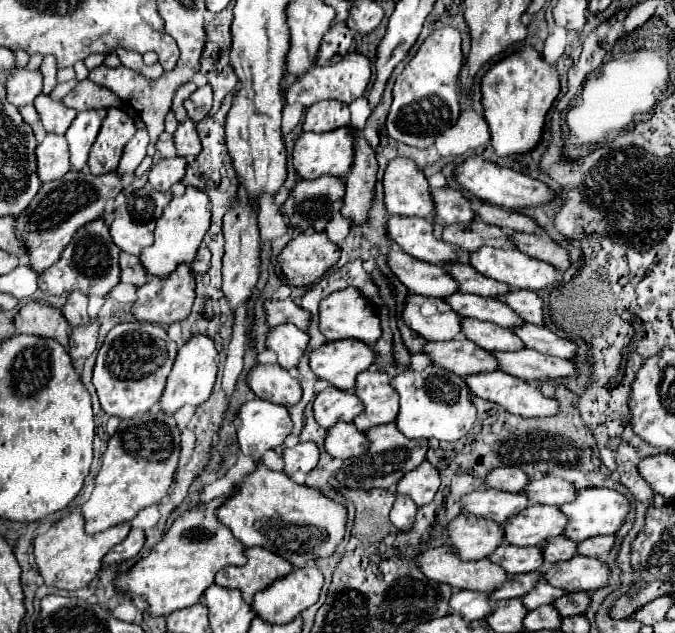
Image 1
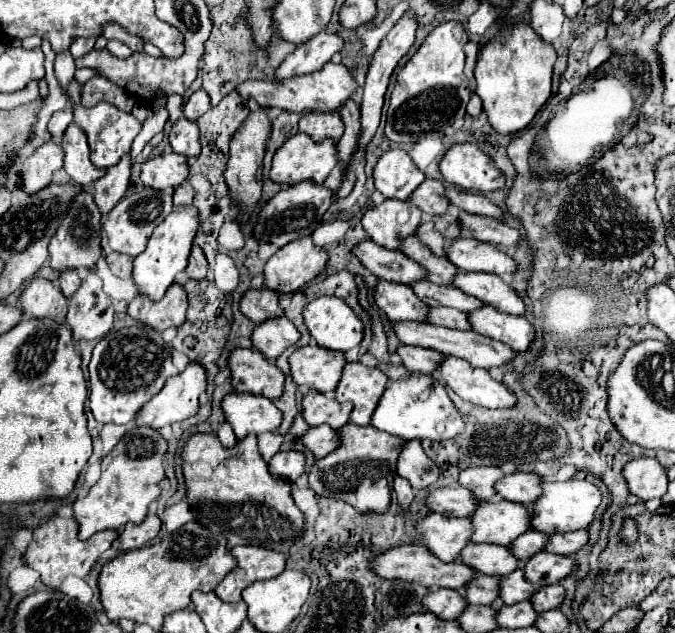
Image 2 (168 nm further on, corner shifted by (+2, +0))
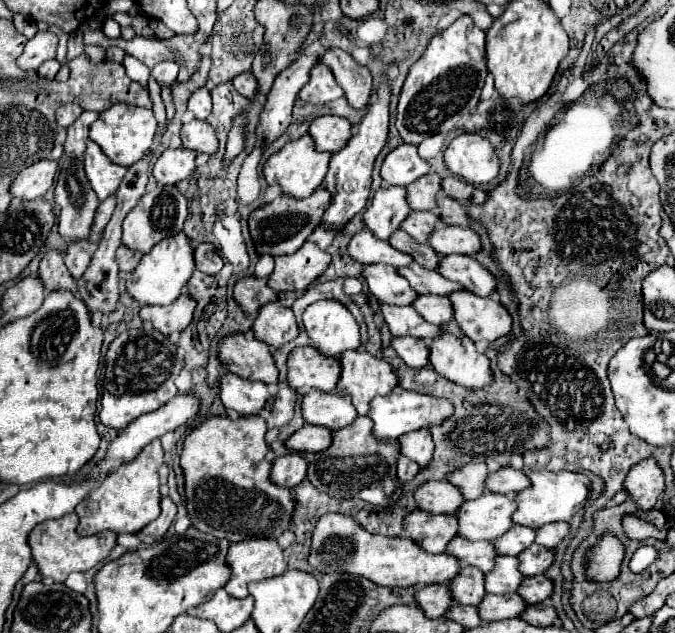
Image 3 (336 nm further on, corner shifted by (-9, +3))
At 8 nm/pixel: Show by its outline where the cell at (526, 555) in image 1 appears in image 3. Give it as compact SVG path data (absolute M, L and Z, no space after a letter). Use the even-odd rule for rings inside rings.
M457 535L457 539L451 539L445 553L453 555L455 559L459 559L465 565L479 567L483 573L493 569L493 559L497 555L493 549L493 543L469 541L469 539L463 539L461 535Z

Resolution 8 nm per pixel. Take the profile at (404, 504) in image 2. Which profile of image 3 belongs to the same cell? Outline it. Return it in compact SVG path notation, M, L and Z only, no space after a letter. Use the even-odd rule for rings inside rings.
M399 455L397 459L397 479L399 483L405 483L405 481L411 481L419 471L419 465L411 459L407 459L405 455Z

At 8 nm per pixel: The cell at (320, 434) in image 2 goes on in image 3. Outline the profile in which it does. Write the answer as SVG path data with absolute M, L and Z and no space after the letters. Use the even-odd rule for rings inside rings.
M303 425L291 437L287 437L285 447L293 453L319 453L331 445L331 431L327 427L317 425Z

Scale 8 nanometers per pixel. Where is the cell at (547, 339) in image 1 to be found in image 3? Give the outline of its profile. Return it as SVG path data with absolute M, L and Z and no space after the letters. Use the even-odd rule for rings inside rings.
M467 289L453 291L447 297L453 305L453 319L475 341L480 353L485 353L497 337L511 333L511 315L495 297L477 297Z

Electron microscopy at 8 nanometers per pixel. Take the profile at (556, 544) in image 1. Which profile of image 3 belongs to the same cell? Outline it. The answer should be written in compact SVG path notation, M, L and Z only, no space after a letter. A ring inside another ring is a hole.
M515 525L511 527L511 531L507 531L507 535L495 539L495 551L499 551L499 555L517 557L523 549L527 549L533 543L533 539L535 539L535 529Z

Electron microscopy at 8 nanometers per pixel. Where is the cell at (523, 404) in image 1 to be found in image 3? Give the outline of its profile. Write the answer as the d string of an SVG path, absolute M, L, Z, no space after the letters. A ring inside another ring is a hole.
M455 321L443 323L441 327L443 327L443 335L439 335L439 339L433 339L429 343L429 363L435 367L435 371L441 373L445 379L469 389L479 389L491 383L493 375L487 355L477 351L475 343L467 335L463 335L463 329Z

